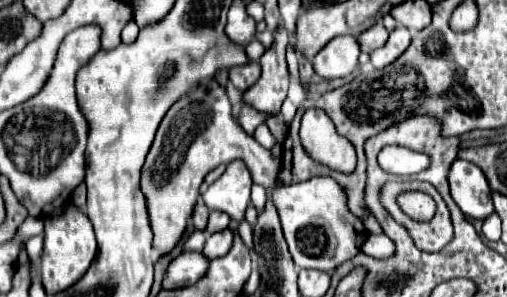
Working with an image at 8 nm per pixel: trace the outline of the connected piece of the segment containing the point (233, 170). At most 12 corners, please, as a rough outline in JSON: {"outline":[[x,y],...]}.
{"outline":[[242,160],[202,192],[210,210],[240,222],[252,178]]}

